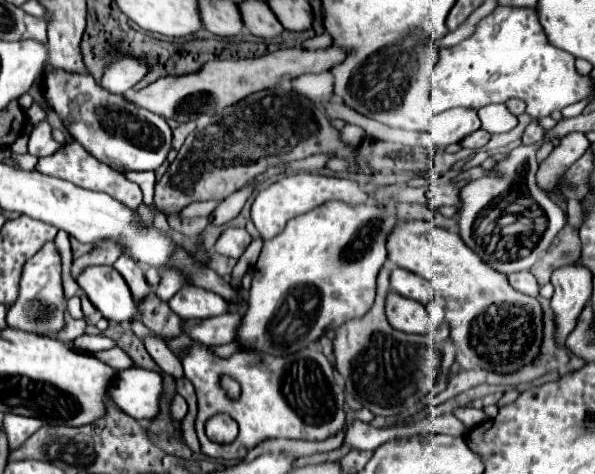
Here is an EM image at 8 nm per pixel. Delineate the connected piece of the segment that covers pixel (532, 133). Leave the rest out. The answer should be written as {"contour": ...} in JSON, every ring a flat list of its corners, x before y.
{"contour":[[534,119,526,129,524,129,524,135,522,135,522,143,524,145,534,145,534,143,540,143,546,135,546,129,538,123,538,119]]}

